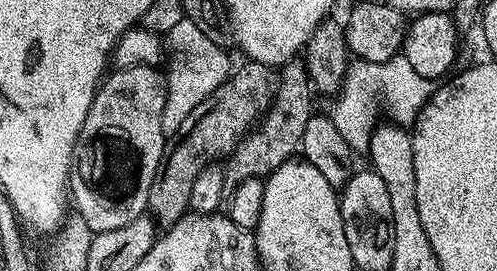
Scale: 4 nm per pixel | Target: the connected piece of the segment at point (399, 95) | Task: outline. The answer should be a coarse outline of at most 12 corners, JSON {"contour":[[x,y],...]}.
{"contour":[[402,54],[356,62],[330,109],[353,153],[376,119],[415,125],[433,91]]}

